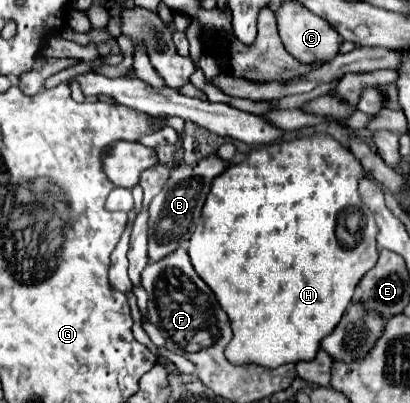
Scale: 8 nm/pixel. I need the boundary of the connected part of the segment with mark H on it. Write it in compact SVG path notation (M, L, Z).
M315 134L309 138L297 138L291 142L275 142L275 144L269 144L265 148L251 150L243 162L229 166L229 170L225 170L221 176L217 176L213 180L211 192L207 194L207 202L205 202L203 212L201 212L199 226L193 232L191 242L189 242L189 258L193 262L195 272L209 284L209 288L215 292L221 308L227 312L227 316L231 320L233 340L225 348L225 358L229 362L233 362L237 366L257 364L263 368L277 368L277 366L287 364L287 362L297 364L301 360L315 358L321 338L325 338L333 332L333 328L341 320L345 308L353 300L355 286L377 262L377 242L375 242L377 226L375 226L371 210L361 202L359 192L357 192L361 174L363 174L363 168L361 168L359 160L349 150L345 150L333 136Z

